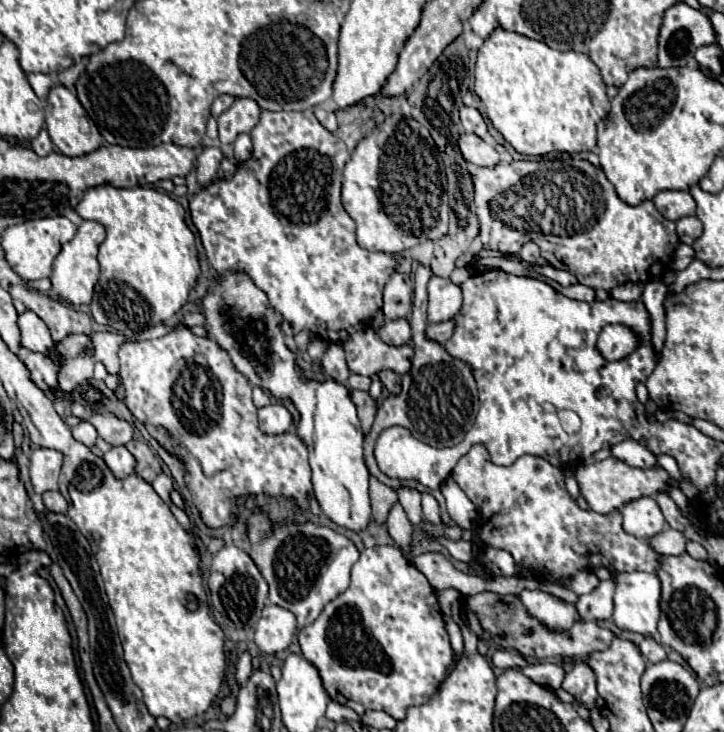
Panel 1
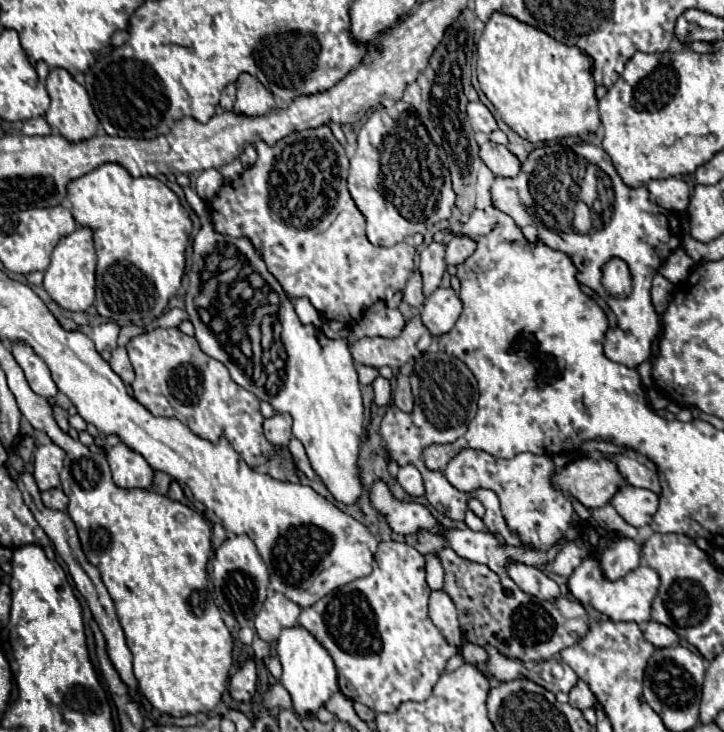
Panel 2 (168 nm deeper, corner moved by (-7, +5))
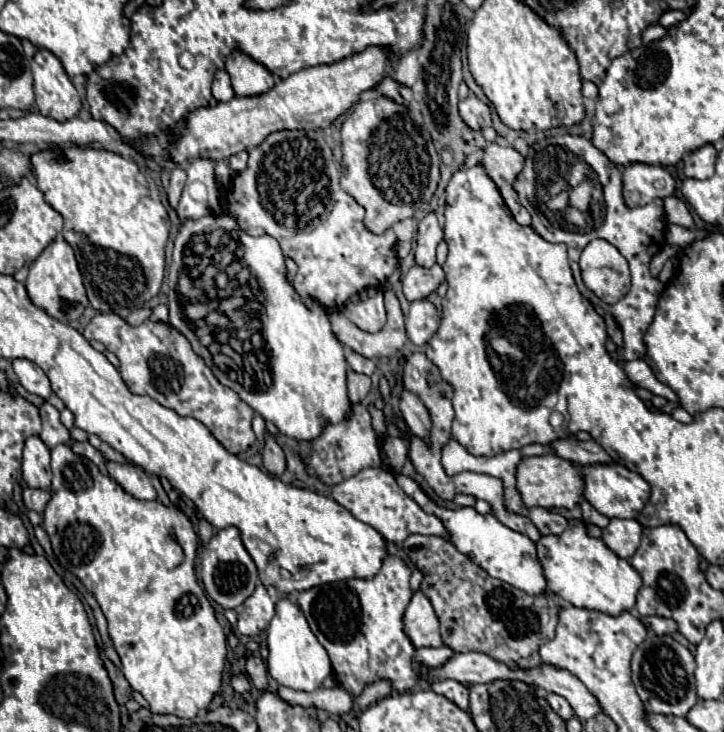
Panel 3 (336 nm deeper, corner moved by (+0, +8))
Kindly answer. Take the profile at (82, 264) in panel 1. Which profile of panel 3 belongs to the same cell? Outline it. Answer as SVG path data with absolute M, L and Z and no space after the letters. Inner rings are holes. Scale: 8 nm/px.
M54 240L50 242L44 252L32 262L30 266L30 274L26 278L26 290L30 300L36 306L42 306L50 316L58 318L60 322L72 322L78 320L84 312L84 308L88 306L88 298L86 298L86 290L84 290L84 282L82 282L82 274L78 270L78 262L74 256L72 246L66 240Z

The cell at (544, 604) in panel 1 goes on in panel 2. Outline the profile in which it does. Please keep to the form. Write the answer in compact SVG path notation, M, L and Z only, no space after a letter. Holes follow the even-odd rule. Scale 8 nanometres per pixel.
M511 563L505 567L507 575L519 585L521 591L537 599L555 599L559 597L559 587L551 581L539 567L529 567L521 563Z

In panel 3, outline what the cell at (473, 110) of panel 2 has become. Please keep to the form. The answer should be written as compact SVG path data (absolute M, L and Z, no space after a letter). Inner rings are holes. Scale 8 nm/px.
M470 94L466 100L460 102L460 116L472 130L484 130L492 126L488 106L480 102L474 94Z

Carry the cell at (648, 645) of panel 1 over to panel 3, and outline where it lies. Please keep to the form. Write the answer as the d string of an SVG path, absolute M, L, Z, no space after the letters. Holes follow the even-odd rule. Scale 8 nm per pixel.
M648 616L648 618L644 618L644 624L656 636L666 636L666 634L676 632L676 622L668 620L668 618L662 618L662 616Z

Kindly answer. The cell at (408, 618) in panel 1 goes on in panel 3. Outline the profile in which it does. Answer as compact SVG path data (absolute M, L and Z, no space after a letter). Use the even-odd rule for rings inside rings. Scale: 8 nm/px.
M388 554L374 578L350 578L290 594L290 600L302 610L310 630L326 648L336 684L354 698L368 684L380 680L388 680L396 692L408 692L422 678L420 664L414 658L416 646L404 632L404 608L412 598L410 574L412 570L400 556Z

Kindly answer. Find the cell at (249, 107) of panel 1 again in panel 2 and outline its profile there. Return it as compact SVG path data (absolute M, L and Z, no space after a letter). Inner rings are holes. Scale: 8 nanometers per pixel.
M241 73L237 77L237 103L235 113L243 115L265 115L277 107L277 99L269 89L265 89L253 75Z

